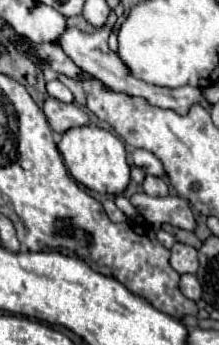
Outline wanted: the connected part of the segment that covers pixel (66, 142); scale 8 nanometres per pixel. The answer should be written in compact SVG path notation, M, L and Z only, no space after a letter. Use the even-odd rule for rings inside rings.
M83 125L83 127L73 127L65 131L57 143L57 149L73 175L75 181L85 185L87 189L99 191L99 193L113 193L119 195L129 183L129 163L127 163L127 151L123 141L113 135L107 129L95 127L95 125Z

